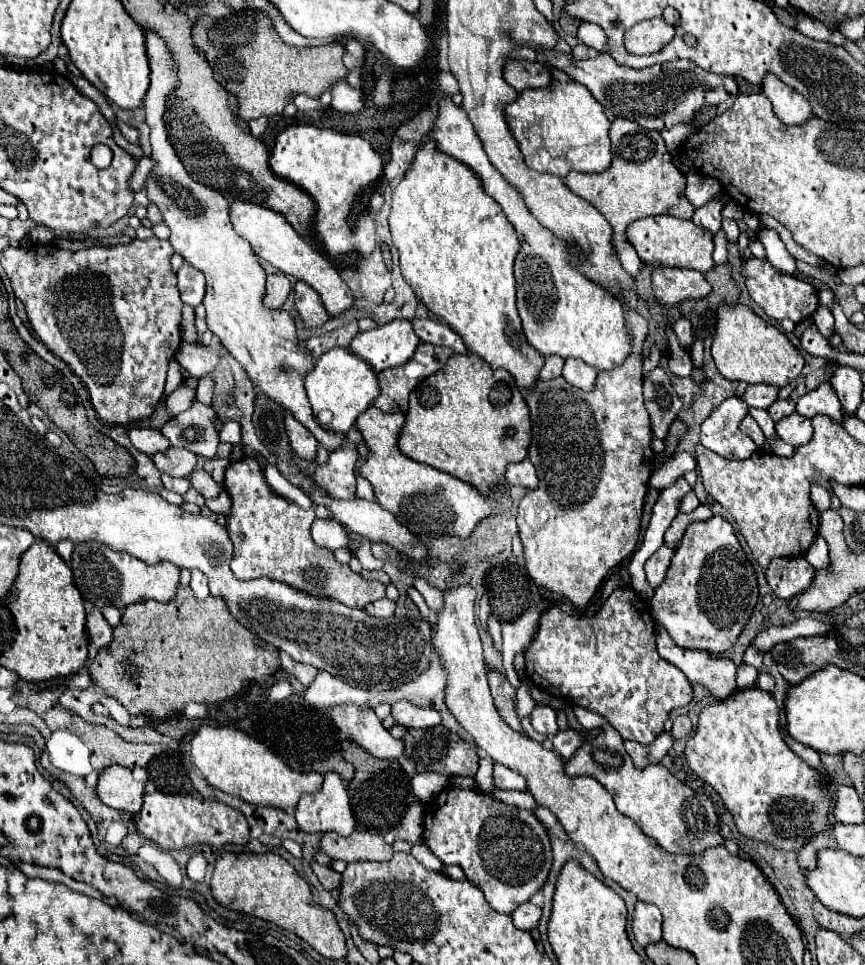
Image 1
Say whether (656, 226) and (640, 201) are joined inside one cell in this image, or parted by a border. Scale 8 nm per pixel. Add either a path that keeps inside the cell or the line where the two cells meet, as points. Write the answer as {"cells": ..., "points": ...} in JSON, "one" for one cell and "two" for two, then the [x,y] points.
{"cells":"two","points":[[643,264],[639,260],[634,247],[626,239],[626,229],[630,226],[630,223],[644,217],[658,215],[669,215],[678,219],[692,220]]}

